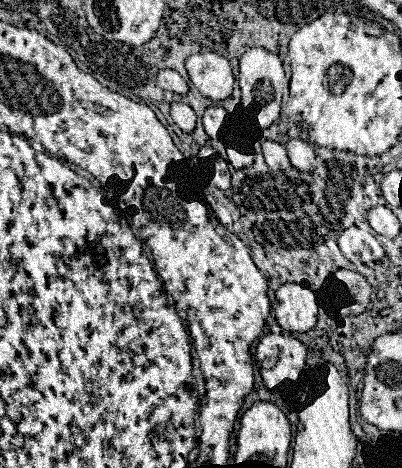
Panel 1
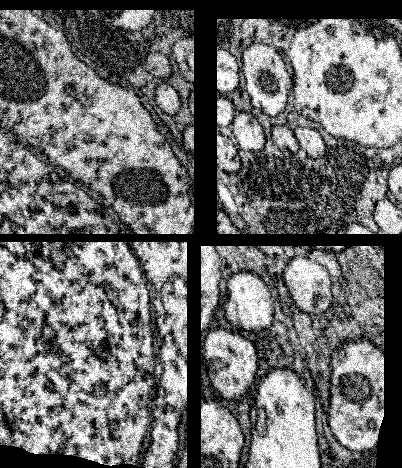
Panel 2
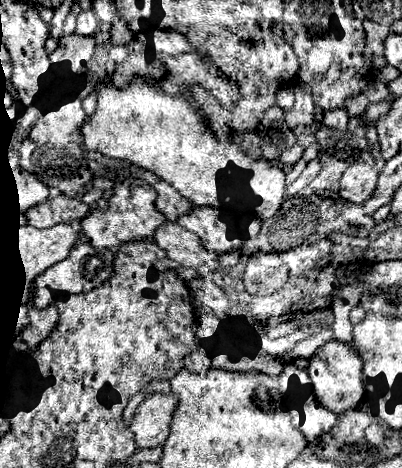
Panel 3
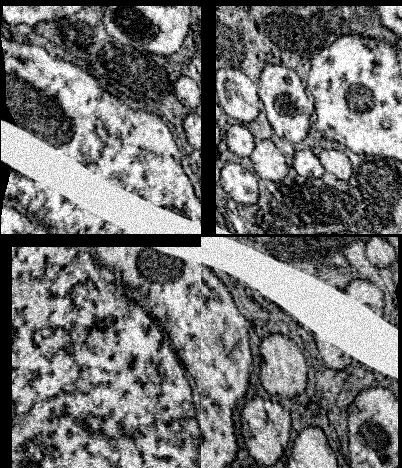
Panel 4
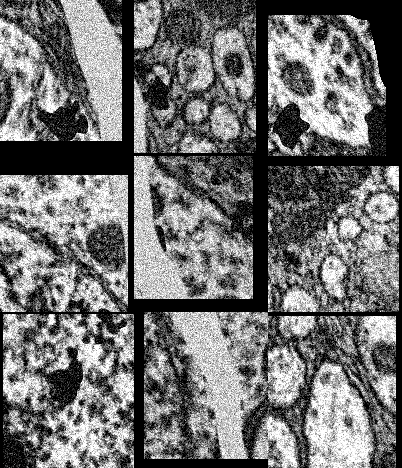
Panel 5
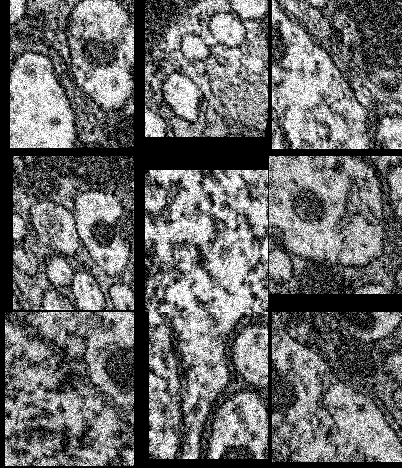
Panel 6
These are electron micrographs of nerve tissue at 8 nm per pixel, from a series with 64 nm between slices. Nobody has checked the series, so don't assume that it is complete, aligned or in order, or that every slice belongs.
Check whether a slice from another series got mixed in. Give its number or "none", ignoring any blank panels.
3

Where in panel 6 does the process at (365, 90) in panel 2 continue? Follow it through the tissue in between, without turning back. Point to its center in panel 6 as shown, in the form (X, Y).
(320, 202)

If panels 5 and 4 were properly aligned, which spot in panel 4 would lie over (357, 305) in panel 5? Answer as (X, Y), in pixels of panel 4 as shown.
(352, 373)

